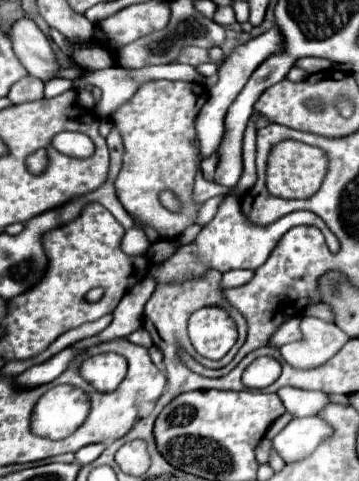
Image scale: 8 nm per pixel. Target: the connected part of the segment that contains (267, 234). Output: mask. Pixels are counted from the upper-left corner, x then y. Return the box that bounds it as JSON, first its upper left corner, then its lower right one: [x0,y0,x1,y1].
[150,193,340,283]

